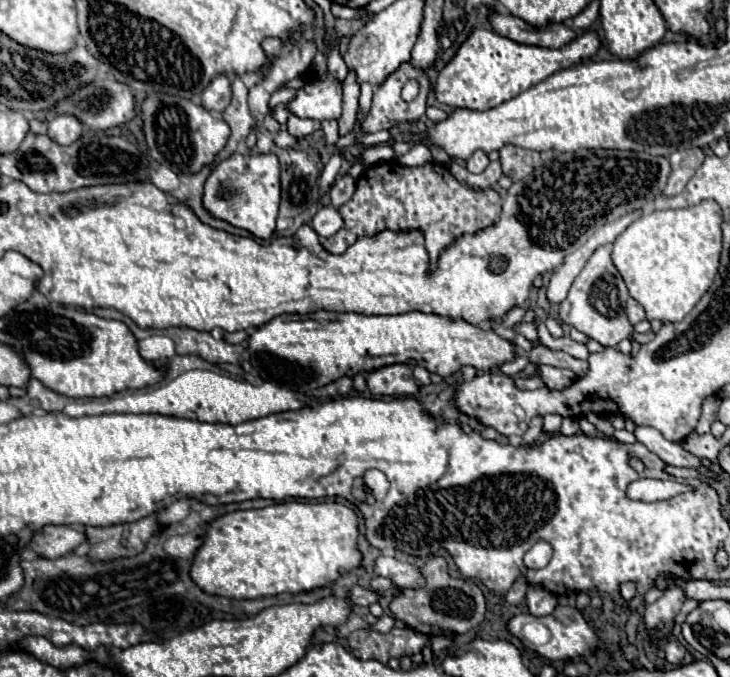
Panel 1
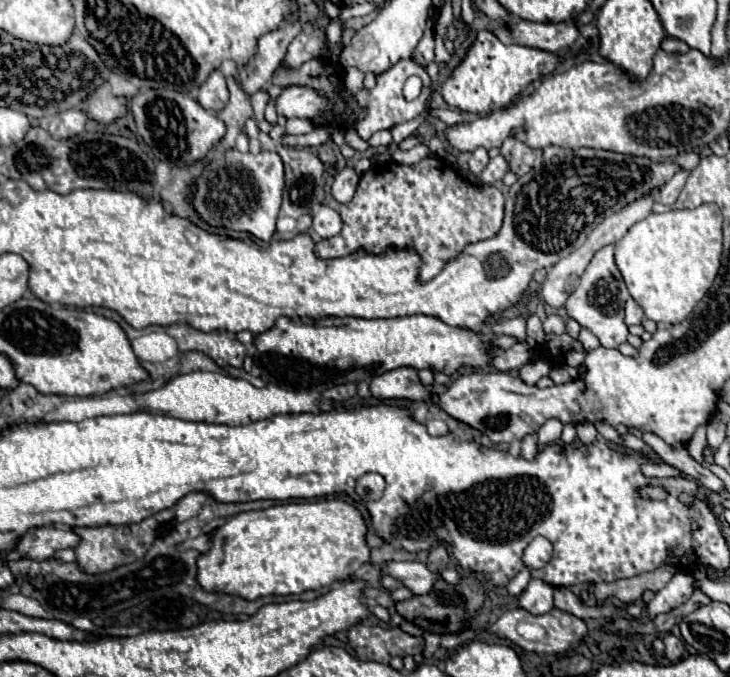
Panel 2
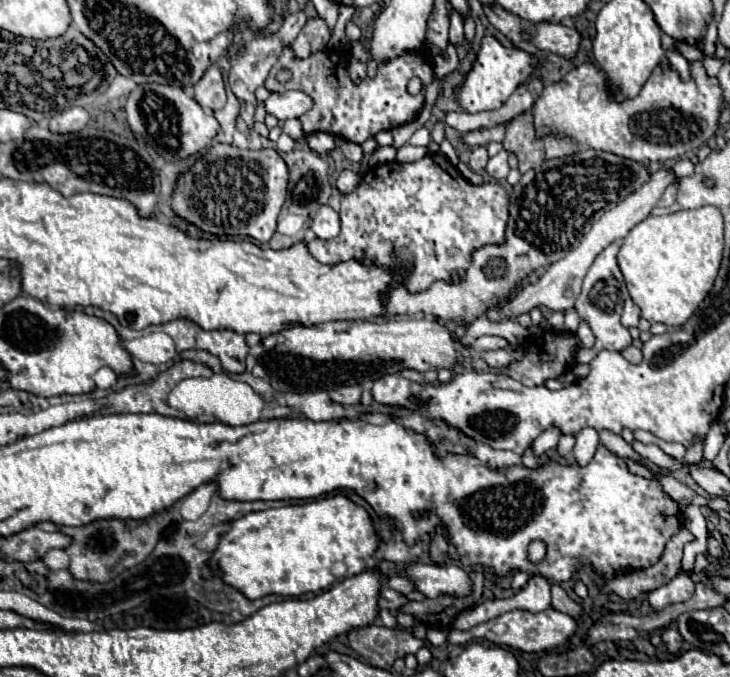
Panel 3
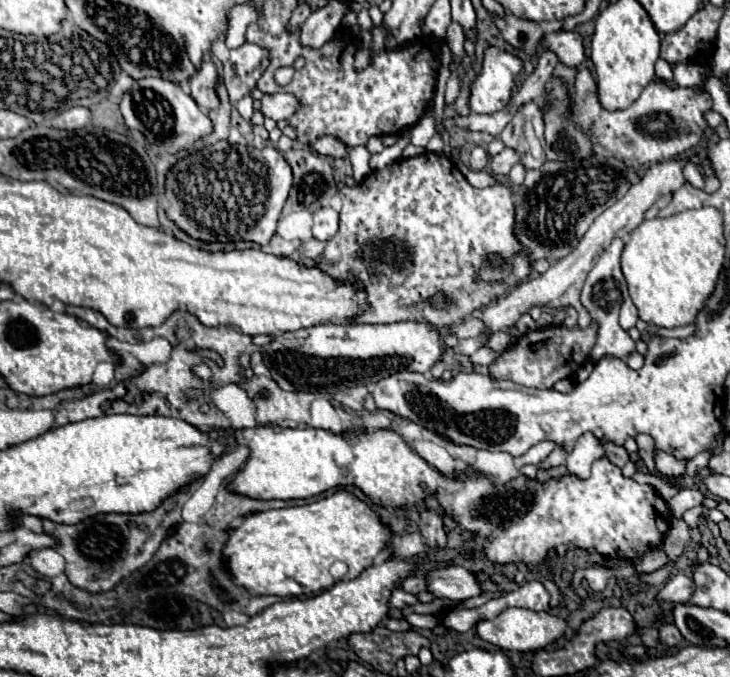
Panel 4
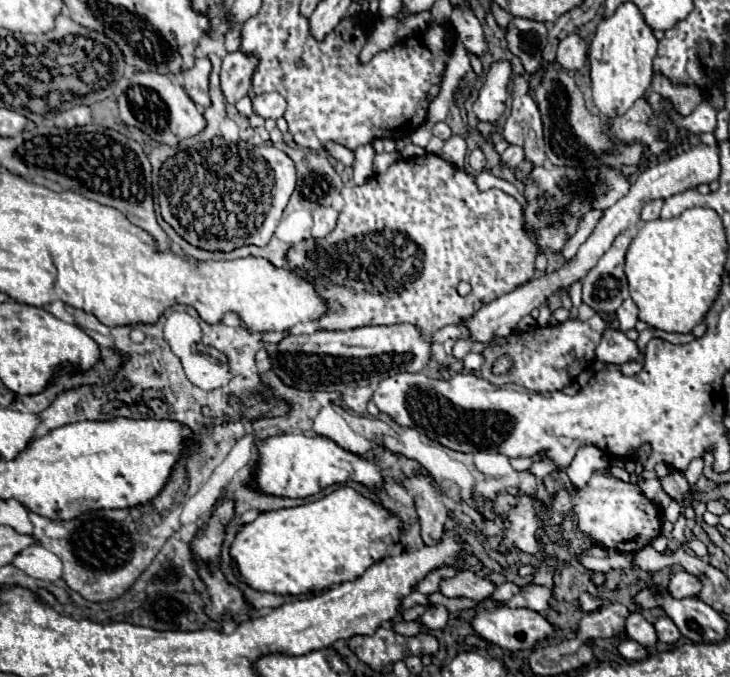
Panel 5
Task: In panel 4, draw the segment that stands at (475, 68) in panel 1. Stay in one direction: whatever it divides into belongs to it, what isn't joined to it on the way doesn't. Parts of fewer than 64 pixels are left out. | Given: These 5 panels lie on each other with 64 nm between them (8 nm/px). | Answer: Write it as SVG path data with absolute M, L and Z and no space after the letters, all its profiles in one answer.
M494 46L488 48L484 52L482 74L472 86L470 110L478 114L492 114L496 110L502 110L510 100L510 90L520 68L522 64L516 56Z

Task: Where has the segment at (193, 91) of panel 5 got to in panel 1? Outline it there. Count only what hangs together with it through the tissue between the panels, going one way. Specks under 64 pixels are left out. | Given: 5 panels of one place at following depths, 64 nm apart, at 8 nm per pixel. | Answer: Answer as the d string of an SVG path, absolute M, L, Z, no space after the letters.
M218 74L202 92L202 106L206 110L222 112L230 104L230 82L224 74Z

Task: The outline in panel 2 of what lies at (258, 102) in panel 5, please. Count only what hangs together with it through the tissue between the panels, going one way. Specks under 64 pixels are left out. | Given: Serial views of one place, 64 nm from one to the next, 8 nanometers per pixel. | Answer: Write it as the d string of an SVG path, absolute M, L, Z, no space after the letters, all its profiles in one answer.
M292 86L282 90L282 94L274 100L274 106L278 116L284 118L316 118L318 114L326 112L330 104L310 88Z

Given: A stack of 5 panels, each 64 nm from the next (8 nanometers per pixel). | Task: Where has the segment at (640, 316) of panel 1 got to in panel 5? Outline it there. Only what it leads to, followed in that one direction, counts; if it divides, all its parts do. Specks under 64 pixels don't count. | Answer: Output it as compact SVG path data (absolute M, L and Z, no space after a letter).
M630 298L622 302L622 306L616 310L616 314L618 314L618 320L620 320L620 328L624 332L634 328L634 324L638 322L638 308L636 308L636 304Z

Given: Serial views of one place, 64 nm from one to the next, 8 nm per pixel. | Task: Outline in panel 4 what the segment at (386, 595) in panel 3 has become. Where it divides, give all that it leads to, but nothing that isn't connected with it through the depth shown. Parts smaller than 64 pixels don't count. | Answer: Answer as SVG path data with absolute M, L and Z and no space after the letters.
M394 590L392 592L392 598L390 598L390 604L394 606L394 608L400 608L400 610L404 610L404 608L408 608L408 606L414 606L414 604L418 604L420 600L418 600L418 596L416 594L408 594L408 592L404 592L404 590Z

